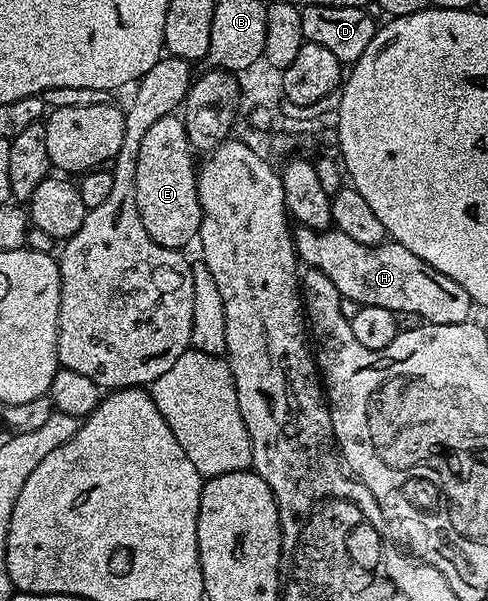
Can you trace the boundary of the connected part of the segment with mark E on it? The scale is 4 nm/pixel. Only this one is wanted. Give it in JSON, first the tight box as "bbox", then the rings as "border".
{"bbox":[136,114,202,249],"border":[[[177,114],[160,117],[144,133],[144,141],[140,141],[140,153],[136,157],[136,209],[148,237],[165,247],[186,249],[198,238],[198,225],[202,220],[202,206],[198,201],[198,182],[196,180],[196,163],[193,163],[190,142],[186,136],[185,122]]]}

